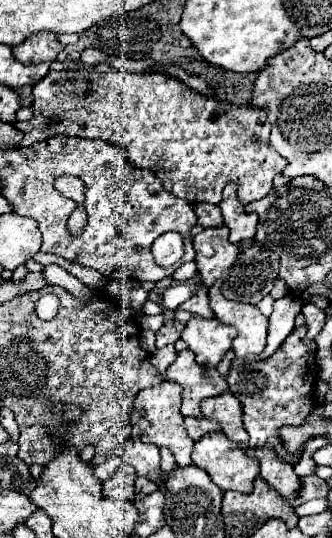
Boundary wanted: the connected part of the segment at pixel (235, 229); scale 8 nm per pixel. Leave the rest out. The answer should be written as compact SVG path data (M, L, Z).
M226 184L222 192L222 202L218 204L224 216L224 224L230 228L230 238L234 244L240 240L250 240L256 234L258 216L244 212L242 202L236 196L236 184Z

